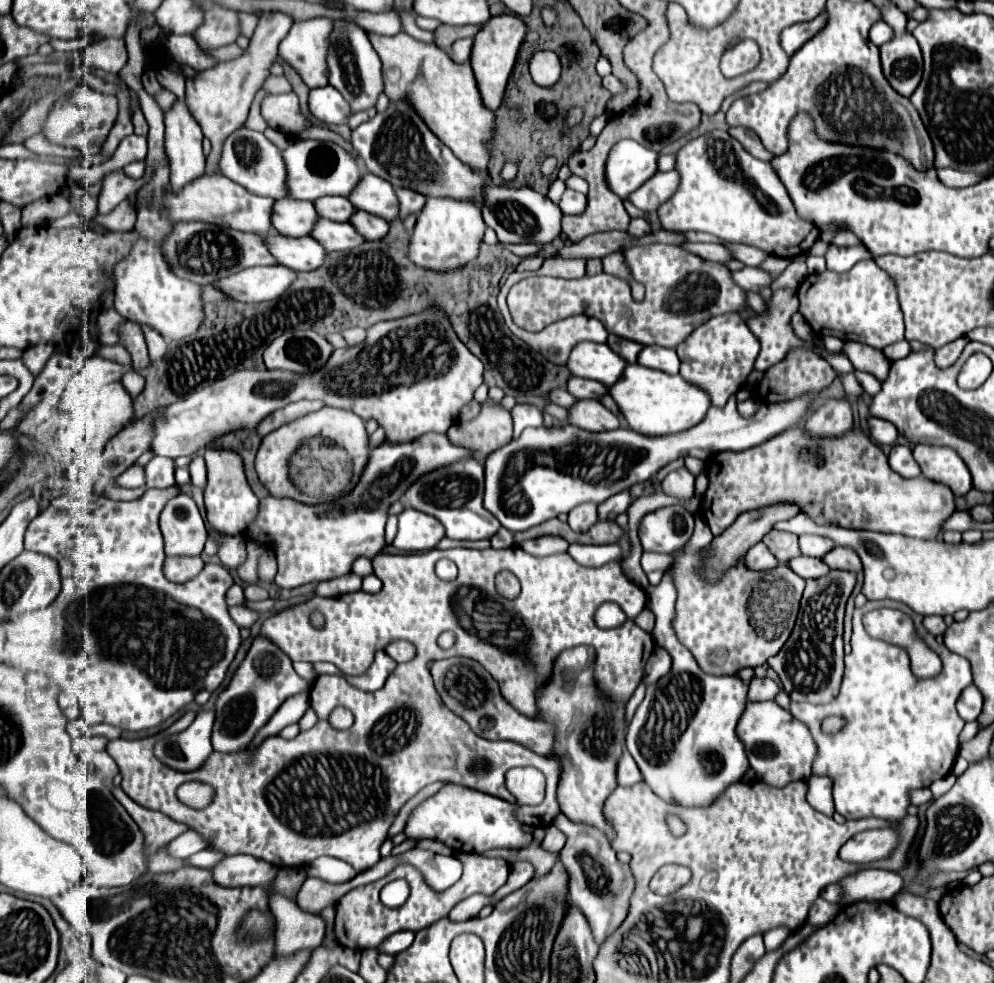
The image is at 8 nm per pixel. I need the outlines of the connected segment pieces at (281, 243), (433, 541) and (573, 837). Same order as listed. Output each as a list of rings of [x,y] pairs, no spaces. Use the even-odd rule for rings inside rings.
[[[267,234],[267,248],[279,260],[279,266],[291,268],[295,272],[317,270],[325,260],[325,250],[311,238],[289,238],[283,234]]]
[[[407,508],[399,514],[399,532],[393,540],[393,546],[403,552],[425,552],[433,550],[443,536],[445,532],[439,520]]]
[[[567,820],[567,868],[569,898],[587,916],[597,944],[601,944],[627,916],[629,898],[633,892],[633,876],[627,864],[621,864],[609,846],[609,840],[597,828]]]

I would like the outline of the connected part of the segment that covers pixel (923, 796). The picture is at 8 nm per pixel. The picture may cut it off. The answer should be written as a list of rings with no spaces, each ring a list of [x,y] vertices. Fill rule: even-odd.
[[[921,788],[921,790],[911,790],[909,792],[909,802],[915,804],[915,806],[921,806],[921,804],[927,804],[933,800],[933,794],[929,788]]]

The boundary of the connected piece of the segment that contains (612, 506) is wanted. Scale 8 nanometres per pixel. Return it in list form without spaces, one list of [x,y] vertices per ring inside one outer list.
[[[629,490],[619,492],[619,494],[611,496],[609,500],[605,500],[603,504],[597,506],[597,516],[599,516],[599,520],[615,520],[617,514],[621,514],[629,508],[629,504],[631,504]]]

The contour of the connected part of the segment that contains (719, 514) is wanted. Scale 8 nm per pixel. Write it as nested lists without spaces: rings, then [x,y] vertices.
[[[801,426],[789,428],[779,436],[743,452],[717,452],[707,460],[705,466],[709,474],[709,490],[701,500],[701,512],[715,536],[729,528],[741,512],[783,502],[799,504],[799,510],[807,512],[817,524],[839,524],[843,528],[903,534],[923,540],[939,536],[939,526],[955,512],[955,498],[947,486],[925,476],[899,476],[887,464],[887,456],[883,454],[883,450],[875,442],[871,442],[871,438],[859,428],[851,428],[851,432],[845,432],[835,440],[811,440],[811,436],[807,436]]]

